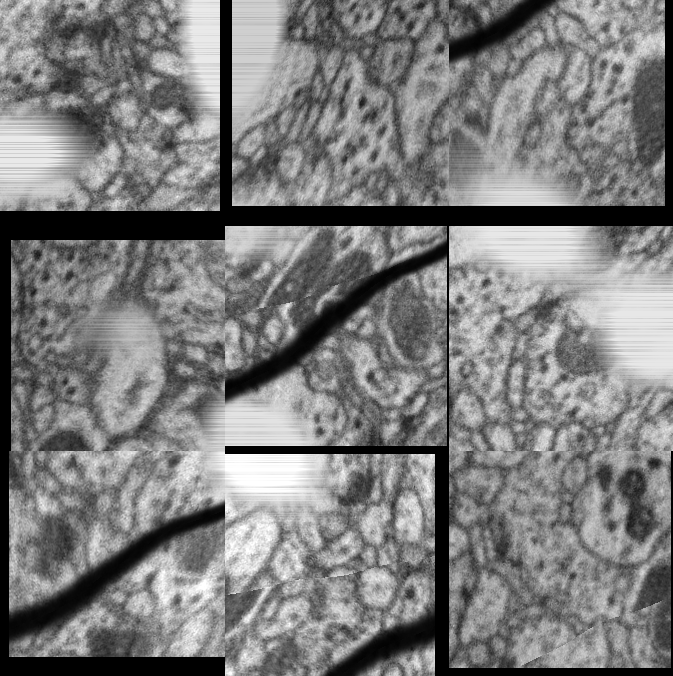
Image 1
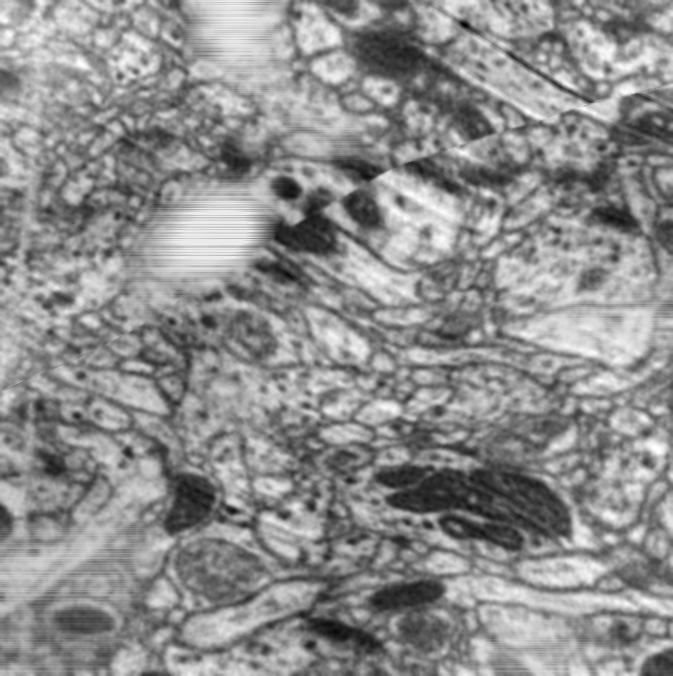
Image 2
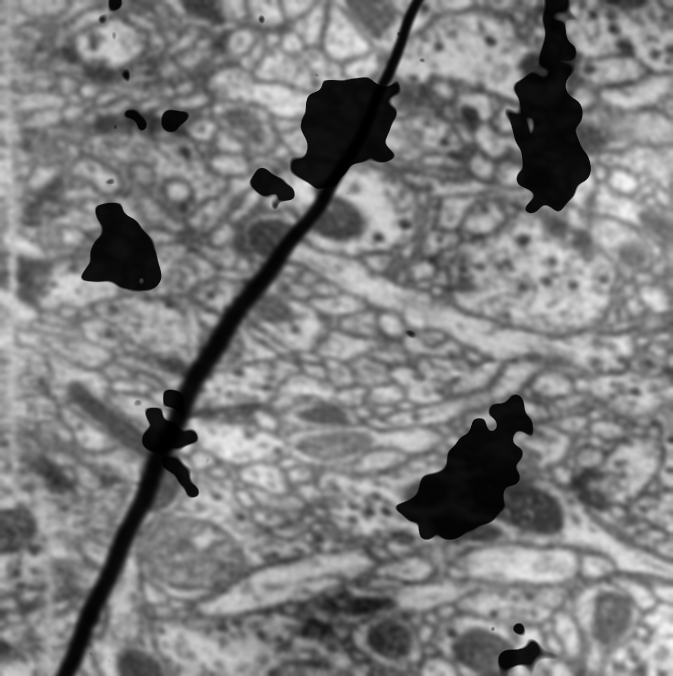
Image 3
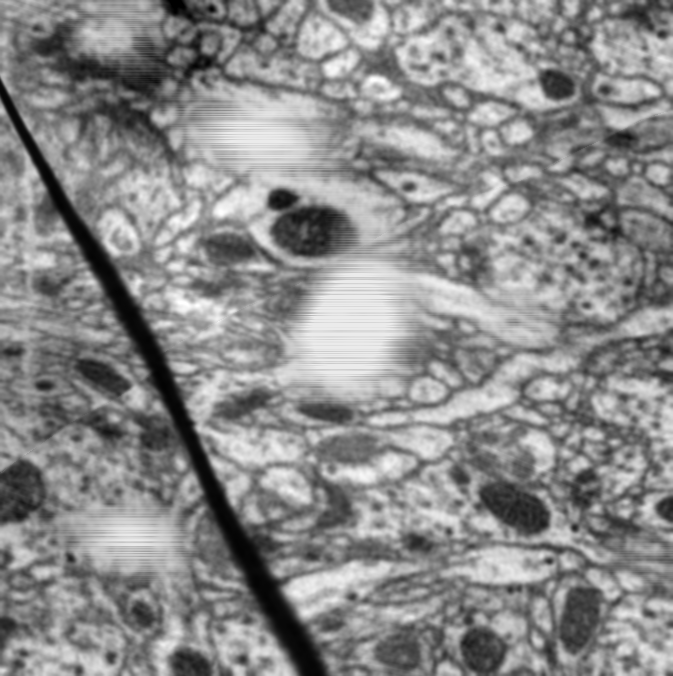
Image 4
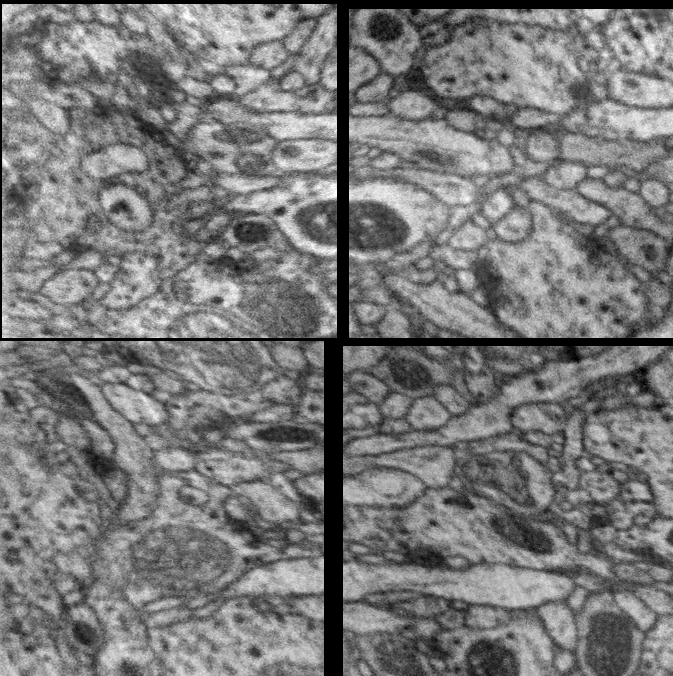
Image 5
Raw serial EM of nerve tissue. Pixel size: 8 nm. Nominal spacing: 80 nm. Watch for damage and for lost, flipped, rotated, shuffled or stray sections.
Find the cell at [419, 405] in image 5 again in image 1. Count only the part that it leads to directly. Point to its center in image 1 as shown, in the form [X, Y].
[410, 525]

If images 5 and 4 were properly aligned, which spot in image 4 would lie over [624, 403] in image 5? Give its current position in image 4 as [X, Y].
[638, 370]

